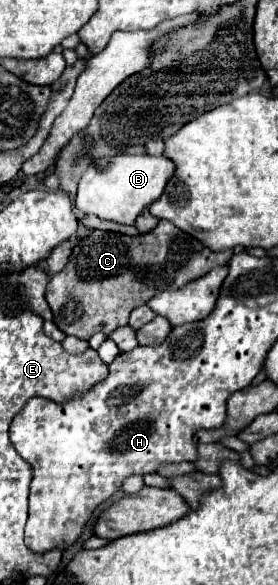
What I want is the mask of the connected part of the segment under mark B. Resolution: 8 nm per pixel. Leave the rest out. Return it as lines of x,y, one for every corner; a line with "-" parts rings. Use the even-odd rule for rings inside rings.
120,154
120,156
114,156
114,160
100,158
100,160
90,162
86,172
82,174
74,202
76,202
76,208
84,214
94,214
98,218
114,220
114,222
120,222
120,224
134,224
138,214
146,206
150,206
154,200
160,198
160,194
162,194
162,190
164,190
164,186
170,180
172,174
174,174
174,162
168,160
166,156
148,156
148,154
128,156
128,154

